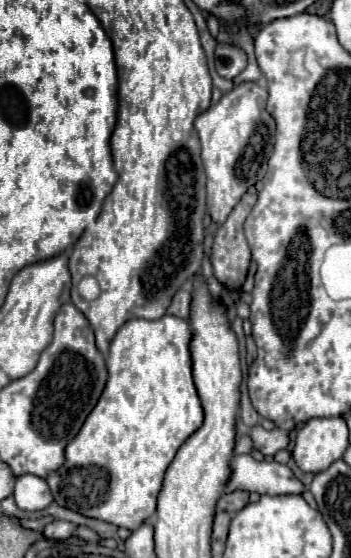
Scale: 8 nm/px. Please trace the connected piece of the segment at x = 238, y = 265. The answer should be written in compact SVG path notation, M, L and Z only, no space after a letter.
M245 193L241 201L231 211L229 219L219 227L215 241L213 241L213 273L221 285L225 285L229 291L241 289L247 269L251 263L251 251L243 235L243 223L245 217L251 213L253 205L257 201L257 195Z

